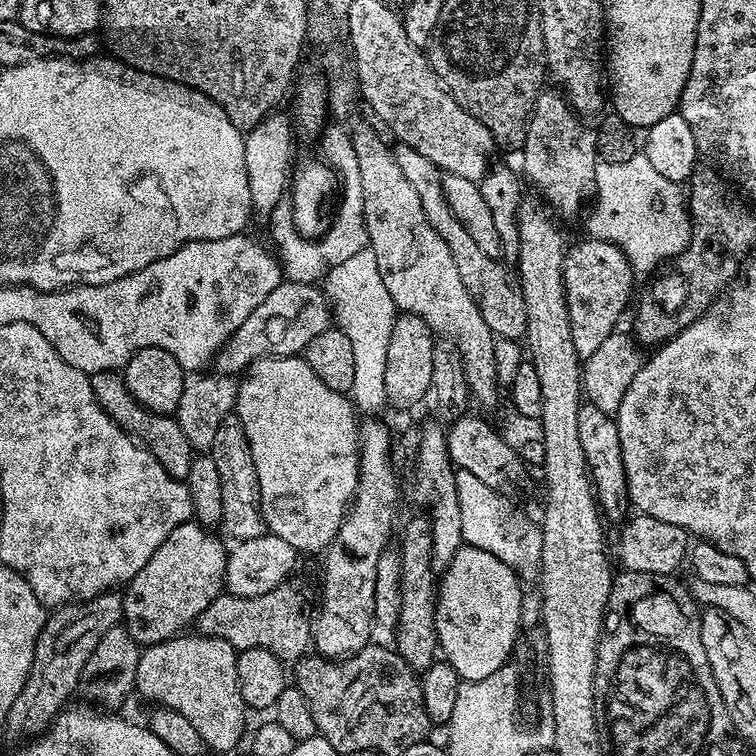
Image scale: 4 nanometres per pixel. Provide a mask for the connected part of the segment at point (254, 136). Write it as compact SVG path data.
M284 110L272 112L266 118L262 118L258 126L244 133L246 178L250 178L250 202L257 217L268 218L289 191L290 177L294 172L292 136L294 137L294 121Z

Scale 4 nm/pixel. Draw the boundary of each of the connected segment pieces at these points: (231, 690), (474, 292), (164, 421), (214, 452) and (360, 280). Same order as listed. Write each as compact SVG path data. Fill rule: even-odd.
M177 634L160 644L147 645L141 651L135 691L153 700L153 705L164 705L182 714L198 730L209 749L232 752L246 734L246 705L238 690L237 649L222 638L186 635Z
M403 142L397 143L394 151L402 174L406 174L410 186L414 186L414 191L422 201L422 214L426 214L426 222L430 222L430 226L434 226L434 231L442 237L442 242L450 246L450 254L454 254L454 262L458 266L462 283L466 285L466 290L470 290L470 298L474 298L486 326L490 326L492 335L501 341L523 341L526 330L526 302L520 293L519 279L513 273L511 276L497 257L484 253L470 238L470 234L466 234L462 222L454 218L454 210L450 210L446 194L442 190L440 168L434 166L434 162L426 158L426 154L418 154L418 150L406 146Z
M119 371L91 373L90 386L94 390L96 404L106 410L106 414L123 432L146 450L150 450L150 454L154 454L154 458L162 462L162 470L166 470L166 474L176 480L187 481L194 450L186 439L186 434L182 434L182 426L178 426L175 415L163 416L146 410L146 406L142 406L136 401L134 394L130 394Z
M234 414L227 416L218 426L218 435L214 438L210 454L214 458L214 466L218 466L218 478L222 482L222 528L236 542L258 538L266 532L260 513L258 470L254 470L254 458L250 454L246 430L242 430L242 422Z
M363 248L334 266L323 279L322 291L328 299L335 325L353 345L354 375L350 390L353 405L361 413L378 414L387 405L384 389L386 355L398 309L383 285L372 248Z

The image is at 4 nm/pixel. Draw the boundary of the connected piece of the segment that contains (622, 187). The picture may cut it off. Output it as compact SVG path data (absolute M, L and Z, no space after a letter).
M643 154L630 158L630 162L597 163L596 194L591 205L592 217L588 220L587 235L593 240L610 242L620 249L620 253L626 257L628 265L632 267L633 273L652 271L655 273L660 268L659 264L676 258L691 240L691 222L686 196L680 191L682 191L681 185L662 178L662 174L654 170L650 158L646 158Z

